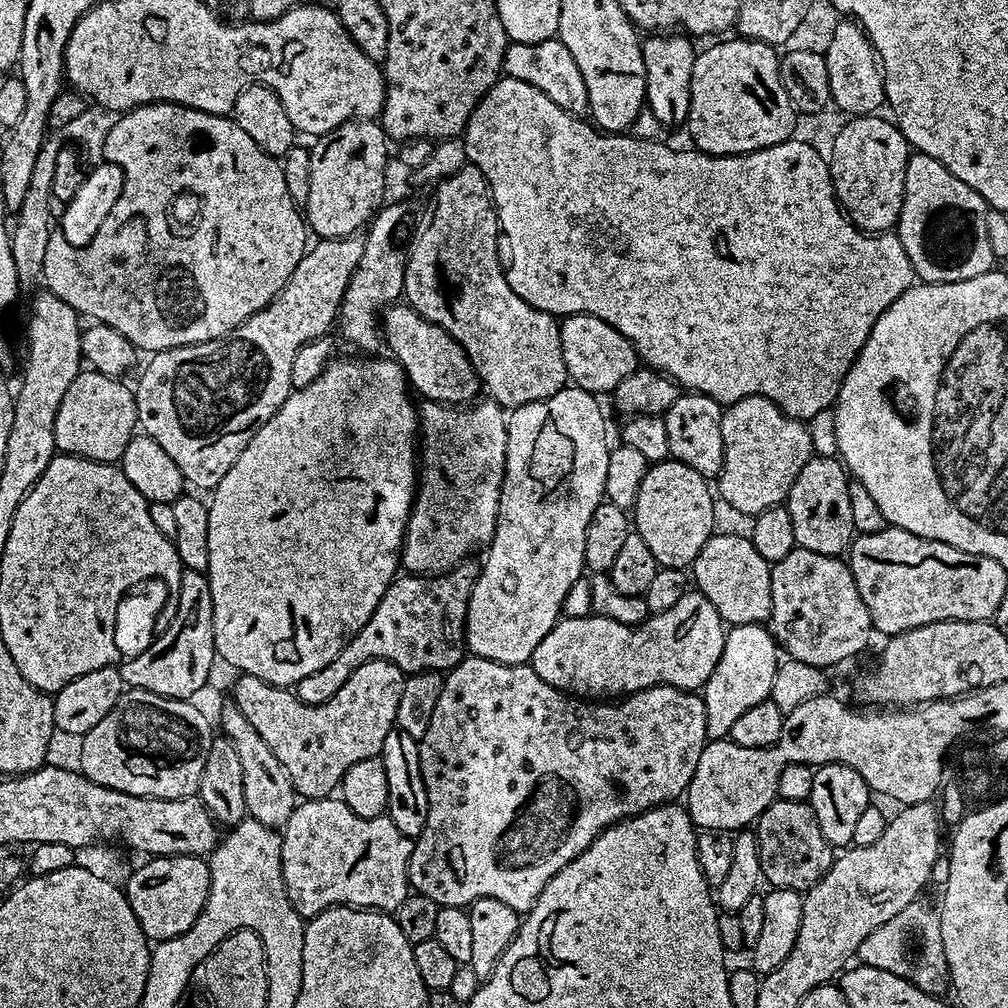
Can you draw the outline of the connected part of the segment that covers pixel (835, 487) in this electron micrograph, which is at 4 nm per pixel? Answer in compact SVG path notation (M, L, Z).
M813 455L806 466L802 466L786 501L790 522L794 522L794 538L799 547L827 556L847 553L856 532L850 510L849 479L849 473L836 456Z

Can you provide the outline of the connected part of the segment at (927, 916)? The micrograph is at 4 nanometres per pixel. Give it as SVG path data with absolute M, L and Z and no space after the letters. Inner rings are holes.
M917 902L906 906L906 910L894 914L890 922L882 922L882 926L878 926L878 930L873 930L862 941L862 946L858 946L856 956L859 963L869 964L878 970L890 970L899 976L906 976L924 992L943 997L949 991L950 981L946 950L942 946L940 918L933 909L931 912L930 909L923 908L922 904ZM911 936L916 939L916 957L913 958L912 964L908 961L908 939Z

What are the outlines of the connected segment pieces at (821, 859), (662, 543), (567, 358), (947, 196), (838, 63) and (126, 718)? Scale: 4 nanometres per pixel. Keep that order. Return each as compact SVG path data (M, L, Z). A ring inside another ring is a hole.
M777 798L755 821L754 831L760 847L763 879L767 883L769 880L772 888L785 888L803 894L830 870L834 849L830 842L826 842L811 804L803 800Z
M671 458L653 463L642 478L634 507L634 531L646 541L646 546L650 546L661 569L685 569L714 534L715 528L712 527L716 524L716 508L712 505L714 492L713 489L712 492L708 489L708 484L709 481L702 474L698 474L698 470L690 470L690 466Z
M579 312L576 316L566 316L559 321L562 338L562 358L566 362L569 381L575 387L593 394L611 394L618 382L626 378L638 367L638 357L634 346L614 326L602 318L587 316Z
M913 151L906 166L906 186L900 220L895 233L906 246L906 258L914 266L917 277L925 284L949 284L978 278L993 271L997 258L990 250L990 237L986 235L986 214L989 211L982 194L975 192L962 178L958 178L942 162L930 158L924 152Z
M844 18L839 21L837 29L834 30L834 38L830 43L830 48L824 52L824 61L826 62L826 74L830 74L831 103L834 108L836 104L838 111L845 112L845 117L870 116L879 113L881 111L880 107L882 109L885 107L884 73L876 55L876 48L855 20Z
M125 691L114 710L110 710L110 714L106 714L106 718L79 741L79 771L86 779L98 782L98 786L135 796L167 800L196 796L200 791L202 770L206 770L206 754L212 745L214 728L194 705L192 700L171 700L149 692Z

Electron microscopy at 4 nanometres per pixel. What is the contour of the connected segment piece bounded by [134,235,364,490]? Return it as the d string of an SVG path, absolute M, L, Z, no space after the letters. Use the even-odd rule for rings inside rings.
M359 235L341 236L338 240L317 239L305 251L304 257L294 266L288 284L258 314L254 314L242 326L233 332L227 332L222 338L191 344L181 348L165 348L157 352L144 368L140 381L134 384L136 398L136 418L143 435L154 438L184 475L185 481L196 488L211 490L226 478L226 470L238 462L238 454L246 450L250 438L286 402L294 390L292 371L296 368L296 355L300 348L307 346L311 340L324 336L328 327L338 320L340 303L344 301L346 286L360 264L363 239Z

